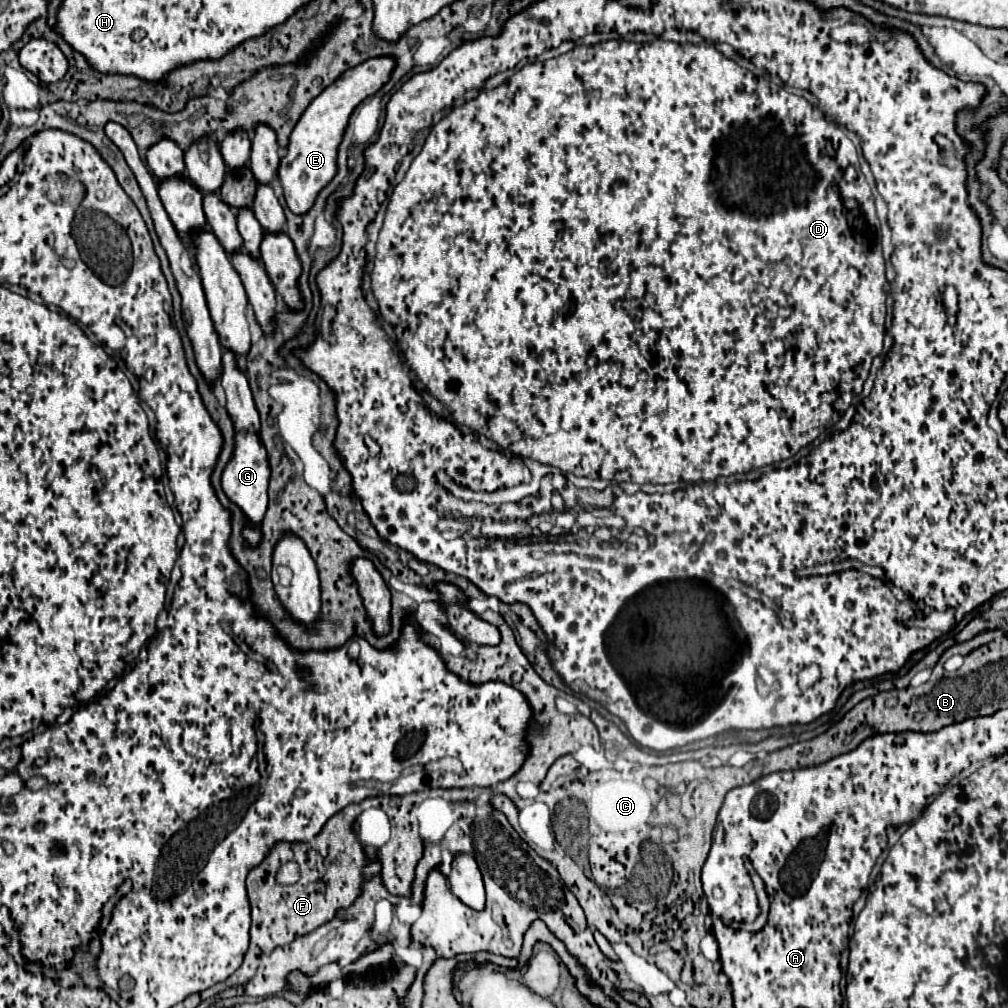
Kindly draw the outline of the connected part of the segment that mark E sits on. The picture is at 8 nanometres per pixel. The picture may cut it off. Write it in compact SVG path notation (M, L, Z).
M368 58L346 70L332 86L328 86L320 96L316 96L306 112L300 116L298 124L294 126L286 154L280 160L278 180L282 184L282 192L286 198L288 208L294 214L304 214L314 204L316 194L334 178L336 174L336 148L342 140L344 128L348 124L348 116L352 110L368 96L374 96L392 76L396 68L396 58Z

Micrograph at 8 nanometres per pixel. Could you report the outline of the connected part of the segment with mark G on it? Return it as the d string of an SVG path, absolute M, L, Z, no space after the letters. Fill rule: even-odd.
M224 348L222 352L222 376L220 382L224 386L226 392L226 410L230 414L230 418L234 420L234 428L236 428L236 448L234 448L234 456L228 462L224 474L222 474L222 490L226 492L226 496L238 504L242 508L242 512L246 514L248 520L260 524L266 506L268 506L268 478L270 478L270 466L268 466L268 456L266 450L260 442L258 430L260 430L260 420L258 420L258 410L254 406L252 400L252 392L248 388L248 380L246 374L242 372L242 368L238 368L238 360L236 354L228 348Z

